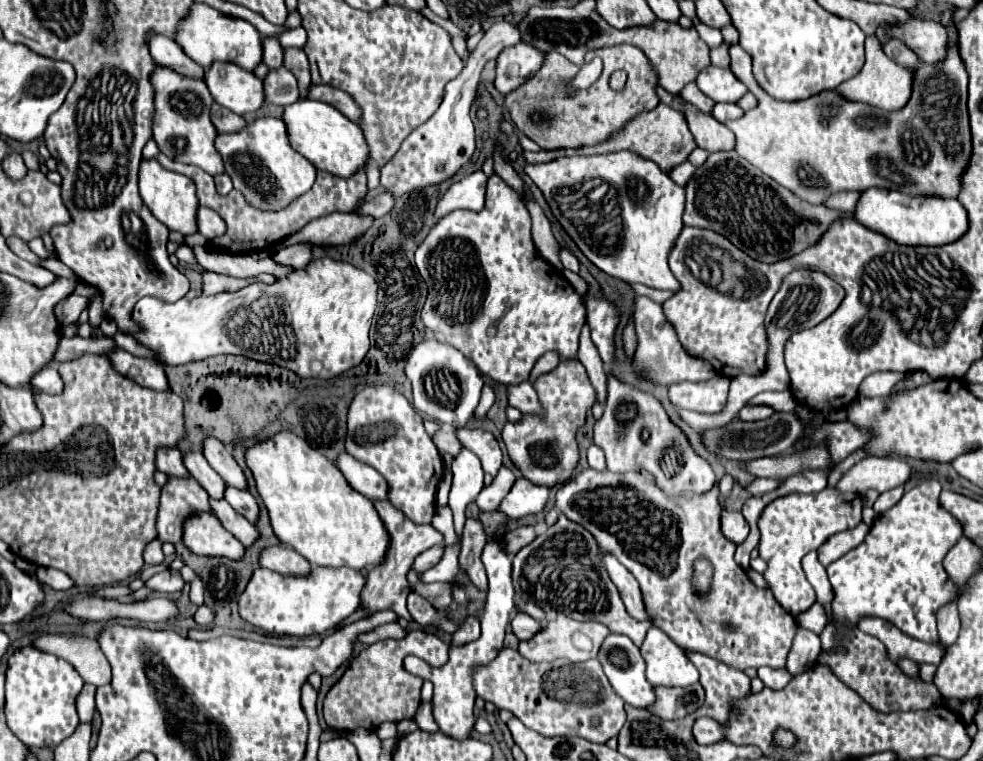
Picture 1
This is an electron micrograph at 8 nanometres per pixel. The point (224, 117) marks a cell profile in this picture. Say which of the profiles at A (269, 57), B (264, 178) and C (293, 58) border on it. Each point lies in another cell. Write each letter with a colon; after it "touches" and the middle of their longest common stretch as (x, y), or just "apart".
A: apart
B: touches (232, 131)
C: apart

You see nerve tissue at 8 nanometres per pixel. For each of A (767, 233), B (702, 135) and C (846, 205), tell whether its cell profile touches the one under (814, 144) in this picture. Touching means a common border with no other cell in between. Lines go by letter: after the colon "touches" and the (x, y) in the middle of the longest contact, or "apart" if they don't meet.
A: touches (774, 179)
B: touches (732, 133)
C: touches (840, 191)

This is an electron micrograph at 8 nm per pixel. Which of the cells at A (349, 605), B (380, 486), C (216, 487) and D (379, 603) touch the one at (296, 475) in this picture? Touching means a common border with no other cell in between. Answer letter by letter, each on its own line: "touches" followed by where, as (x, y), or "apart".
A: touches (339, 567)
B: touches (350, 484)
C: apart
D: touches (386, 533)

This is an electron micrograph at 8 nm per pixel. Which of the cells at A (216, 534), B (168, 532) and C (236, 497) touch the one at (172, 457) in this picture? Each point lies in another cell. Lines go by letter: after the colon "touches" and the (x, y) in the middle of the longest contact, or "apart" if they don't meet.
A: apart
B: touches (178, 477)
C: apart

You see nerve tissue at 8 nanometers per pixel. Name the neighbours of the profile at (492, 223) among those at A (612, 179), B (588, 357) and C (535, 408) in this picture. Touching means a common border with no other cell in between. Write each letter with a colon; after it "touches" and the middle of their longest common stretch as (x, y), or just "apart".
A: apart
B: touches (579, 340)
C: touches (517, 384)

